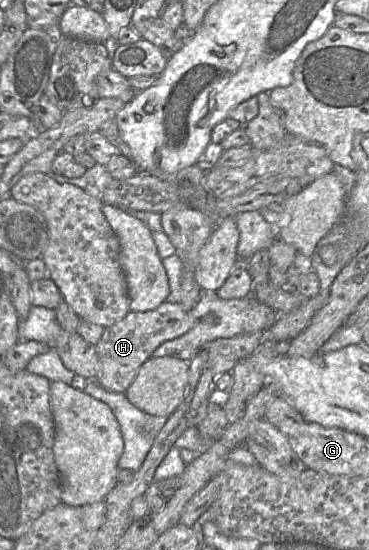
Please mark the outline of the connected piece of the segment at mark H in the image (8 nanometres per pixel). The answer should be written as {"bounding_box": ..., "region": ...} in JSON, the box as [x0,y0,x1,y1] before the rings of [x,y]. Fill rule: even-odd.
{"bounding_box":[88,302,194,394],"region":[[[163,302],[158,308],[152,311],[146,311],[146,312],[129,312],[126,317],[124,317],[122,320],[118,321],[115,323],[113,326],[105,328],[104,333],[101,337],[101,340],[98,342],[96,345],[96,351],[98,353],[98,358],[99,358],[99,373],[98,373],[98,378],[97,380],[88,380],[88,381],[97,381],[97,383],[105,388],[108,391],[115,392],[115,393],[122,393],[124,394],[126,390],[129,388],[129,386],[132,384],[134,381],[136,375],[138,374],[140,368],[143,366],[145,362],[147,362],[153,355],[154,351],[163,343],[167,341],[171,341],[174,339],[177,339],[184,334],[186,334],[189,330],[191,330],[194,326],[194,321],[193,321],[193,313],[192,311],[188,311],[184,309],[181,303],[170,303],[170,302]]]}

